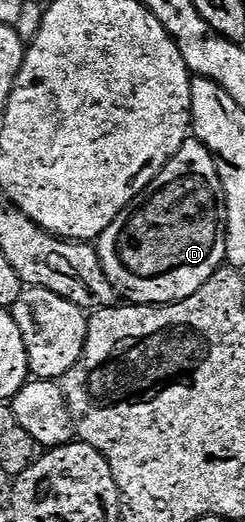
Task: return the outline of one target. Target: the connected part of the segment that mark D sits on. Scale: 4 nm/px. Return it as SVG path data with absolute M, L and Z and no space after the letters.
M189 138L179 153L163 167L163 173L159 175L153 191L142 201L144 204L140 203L126 217L127 225L119 236L119 260L127 271L128 290L136 292L139 295L136 297L142 303L176 304L179 300L189 298L200 292L228 263L227 194L220 165L206 144L196 138Z

